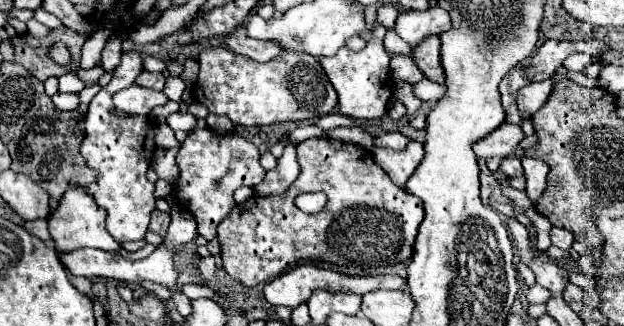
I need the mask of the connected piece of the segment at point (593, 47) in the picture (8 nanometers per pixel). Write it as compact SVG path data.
M546 40L536 54L528 60L528 66L524 70L524 76L530 82L546 80L550 78L556 68L574 52L586 52L590 56L600 56L608 46L598 40L580 40L580 42L560 42L560 40Z

